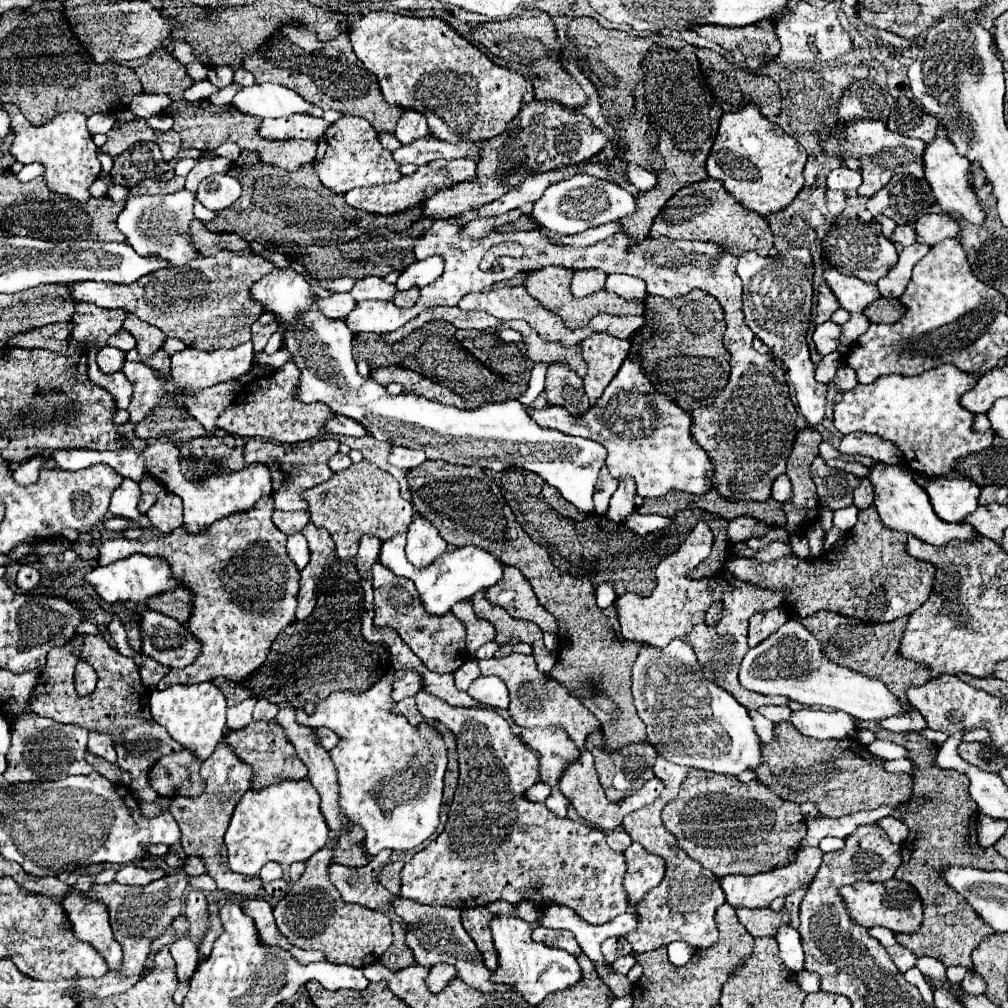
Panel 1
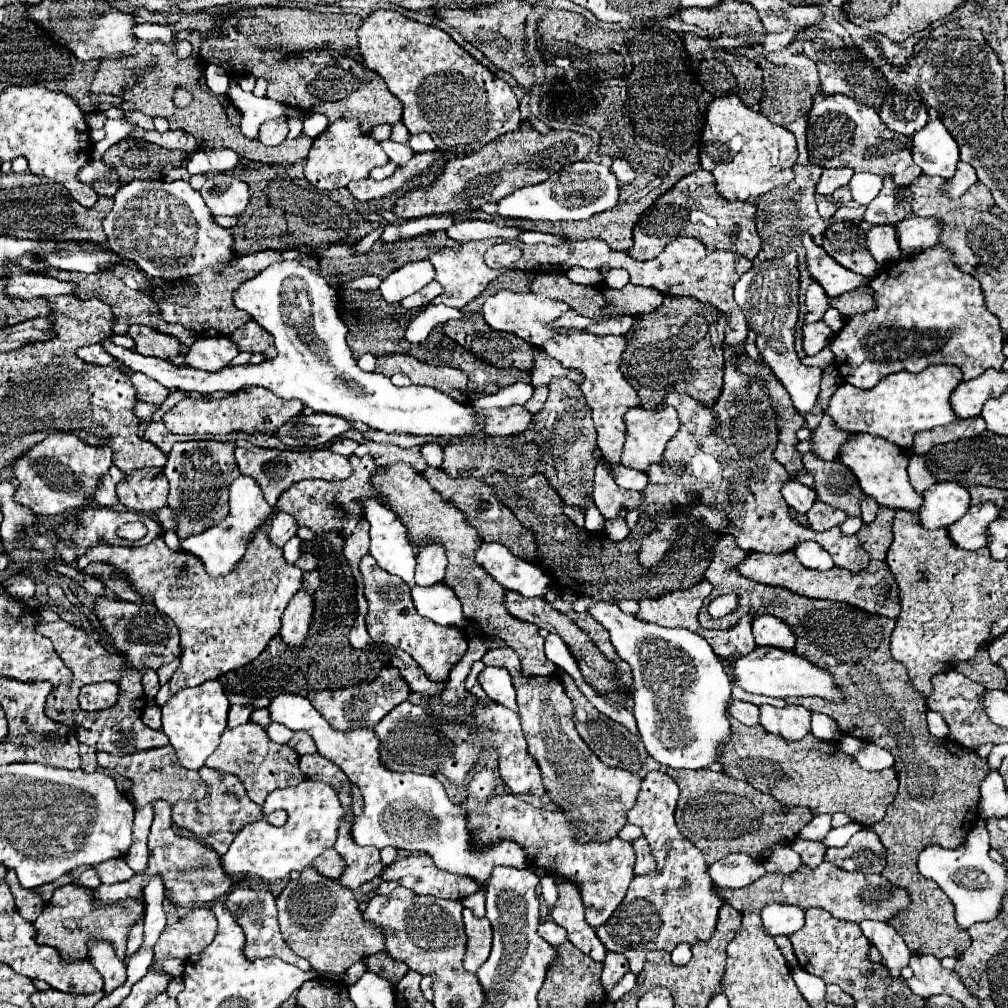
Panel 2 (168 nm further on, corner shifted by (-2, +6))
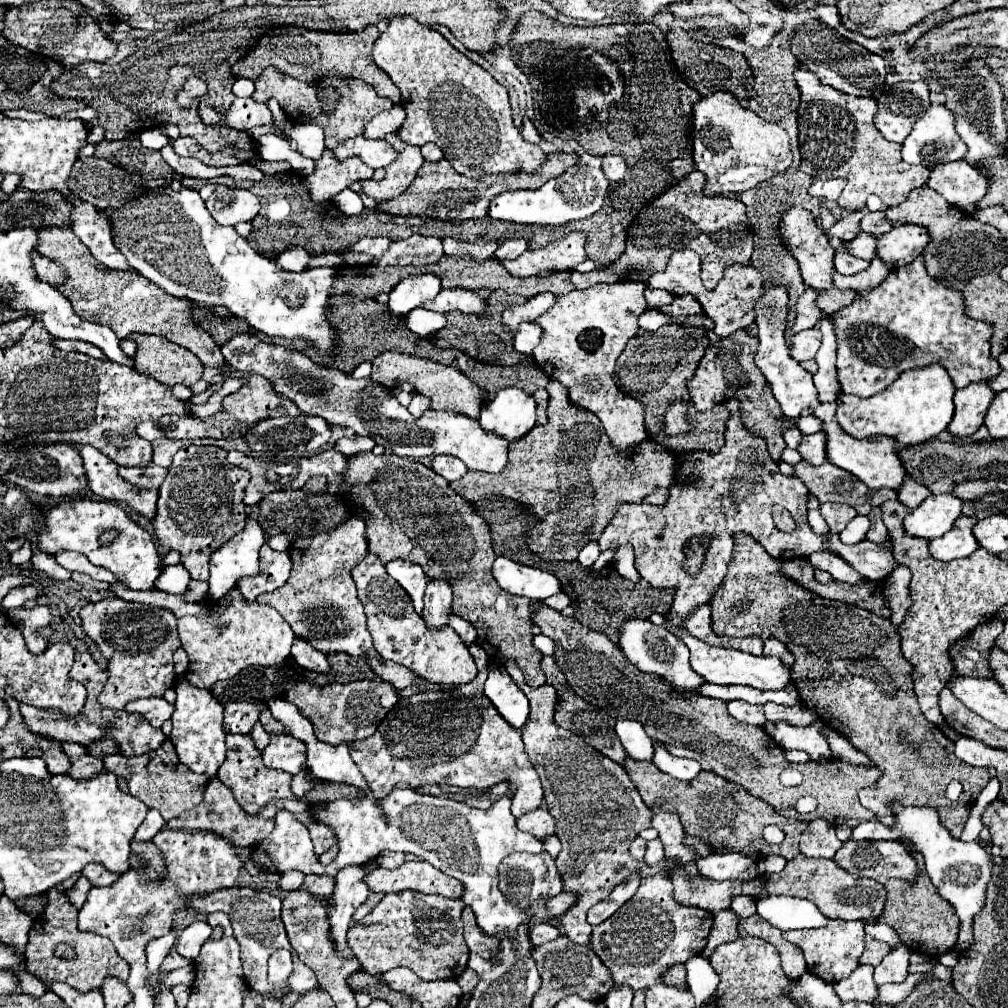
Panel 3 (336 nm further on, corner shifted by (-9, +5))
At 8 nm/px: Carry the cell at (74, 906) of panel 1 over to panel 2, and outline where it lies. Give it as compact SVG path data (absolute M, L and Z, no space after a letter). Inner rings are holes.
M99 939L89 941L89 949L91 949L89 961L101 973L103 983L105 983L103 991L105 995L109 995L113 989L121 987L121 967L125 967L125 963L115 957L115 949L111 949L111 945Z

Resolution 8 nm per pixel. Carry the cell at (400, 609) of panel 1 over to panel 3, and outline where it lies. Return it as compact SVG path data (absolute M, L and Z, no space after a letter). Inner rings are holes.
M368 554L356 566L352 576L358 588L358 598L364 604L368 616L368 630L372 634L374 646L384 660L404 664L420 678L438 686L458 686L476 678L476 664L468 652L468 646L450 626L434 632L426 630L426 622L422 622L422 618L414 612L406 590L402 590L402 586L398 586L398 582L386 574L384 564L374 554Z

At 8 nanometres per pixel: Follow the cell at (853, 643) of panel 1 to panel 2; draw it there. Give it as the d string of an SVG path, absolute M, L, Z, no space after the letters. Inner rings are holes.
M723 535L719 539L713 549L713 561L705 571L705 579L713 585L707 601L727 593L737 593L741 597L741 607L721 619L713 619L707 613L705 603L699 611L701 627L725 631L735 627L747 613L753 617L773 615L785 621L795 633L797 641L793 651L833 675L837 687L843 689L843 695L847 697L845 701L833 703L821 697L787 697L785 701L833 717L843 733L875 743L895 757L893 767L897 771L899 791L887 807L885 817L871 827L887 849L887 865L881 875L891 881L891 885L903 887L911 899L911 905L893 915L889 923L905 939L911 953L931 953L937 959L961 955L969 945L967 931L959 931L949 897L939 889L939 885L927 881L917 871L915 861L927 845L955 849L965 841L965 835L979 817L979 785L989 773L987 761L965 749L953 753L947 739L935 739L929 733L925 699L911 689L905 665L895 661L889 653L889 637L895 619L871 615L847 603L807 599L783 587L755 583L737 571L737 565L745 561L747 555L749 551L743 551L733 535Z

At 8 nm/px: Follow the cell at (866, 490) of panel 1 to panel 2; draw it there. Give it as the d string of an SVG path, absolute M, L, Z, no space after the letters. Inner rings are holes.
M865 497L865 501L861 503L861 519L863 519L863 523L869 525L875 519L877 509L879 509L879 503L873 497Z

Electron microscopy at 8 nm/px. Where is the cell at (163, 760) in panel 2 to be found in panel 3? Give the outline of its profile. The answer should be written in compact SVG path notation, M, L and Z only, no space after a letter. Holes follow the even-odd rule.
M166 740L158 750L146 752L142 756L122 756L122 754L110 754L104 758L106 770L114 772L128 780L128 790L134 798L142 800L148 808L160 810L164 820L176 818L186 810L192 810L202 802L202 794L206 790L208 778L204 774L194 774L190 768L182 766L178 762L178 756L174 754L174 746L170 740Z

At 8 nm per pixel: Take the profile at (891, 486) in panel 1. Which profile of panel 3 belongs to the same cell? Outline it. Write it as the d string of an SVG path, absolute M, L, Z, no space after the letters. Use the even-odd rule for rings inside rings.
M826 402L826 404L816 406L814 416L818 416L824 422L822 430L828 434L828 444L826 444L828 462L852 472L866 486L870 486L870 490L890 488L898 492L902 488L904 478L906 478L906 468L902 466L902 460L898 458L898 450L900 450L898 442L886 436L874 436L874 438L864 438L864 440L856 440L848 436L836 422L836 402Z

